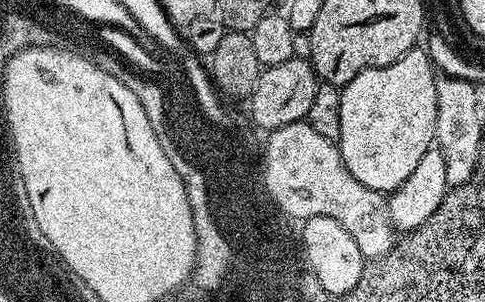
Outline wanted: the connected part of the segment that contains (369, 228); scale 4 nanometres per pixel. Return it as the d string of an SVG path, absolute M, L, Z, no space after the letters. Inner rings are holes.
M304 120L290 126L271 129L266 137L266 154L262 158L264 191L271 202L282 206L286 214L327 214L341 224L358 242L358 250L366 258L379 258L392 249L398 239L392 226L385 193L362 186L350 170L346 170L339 147L322 138L314 126Z

